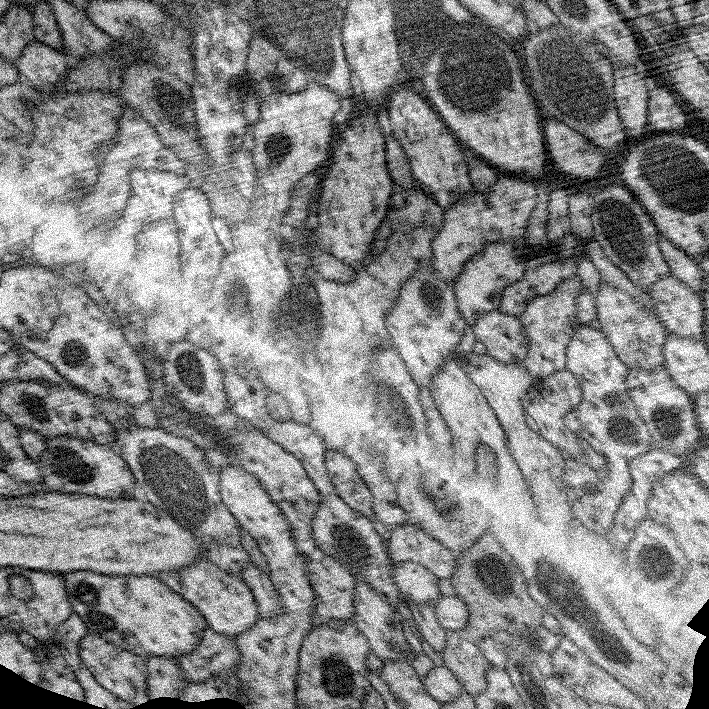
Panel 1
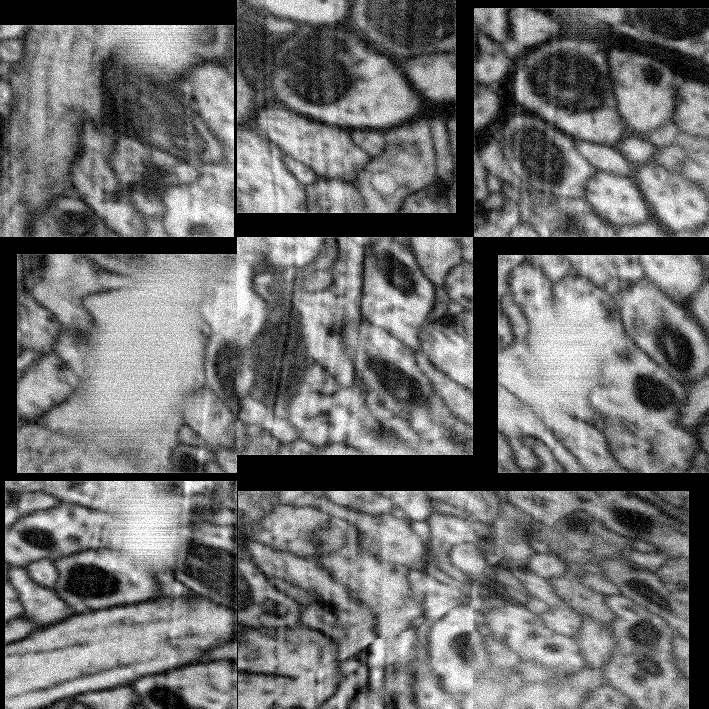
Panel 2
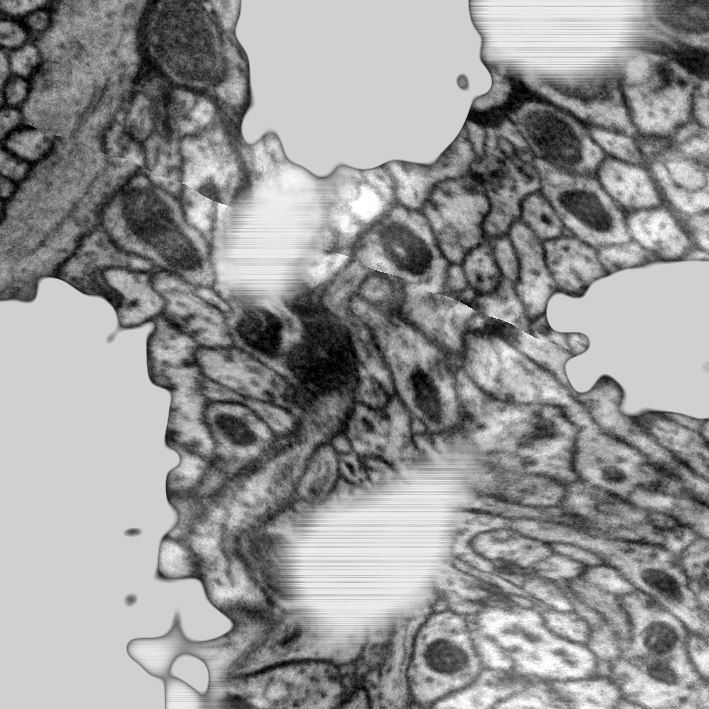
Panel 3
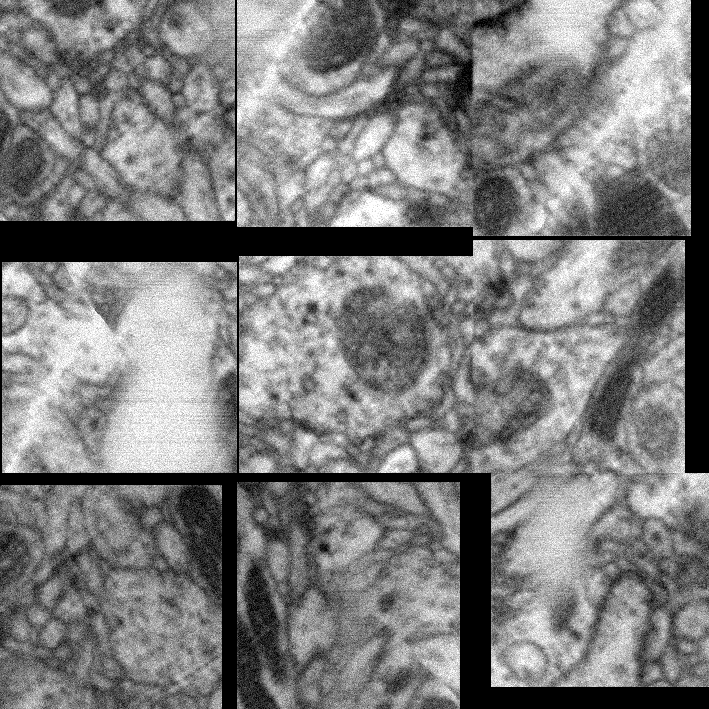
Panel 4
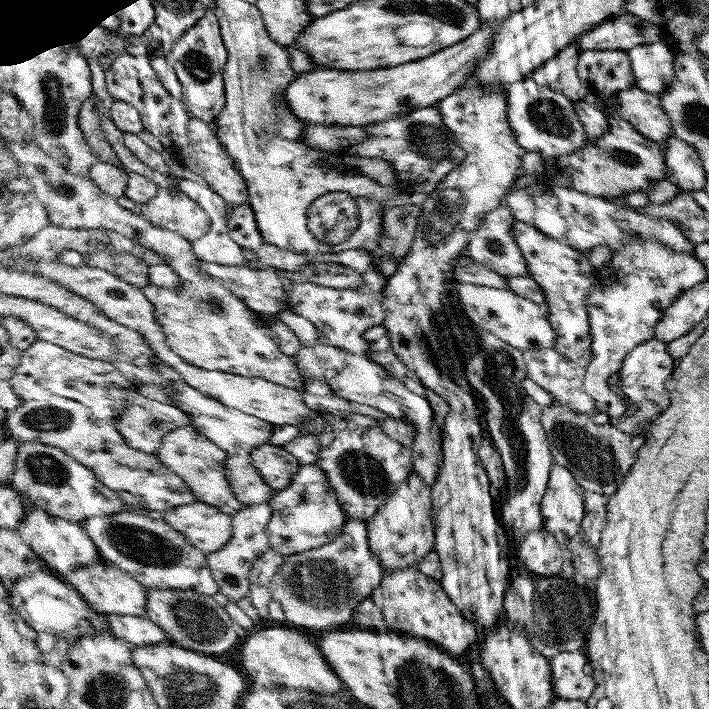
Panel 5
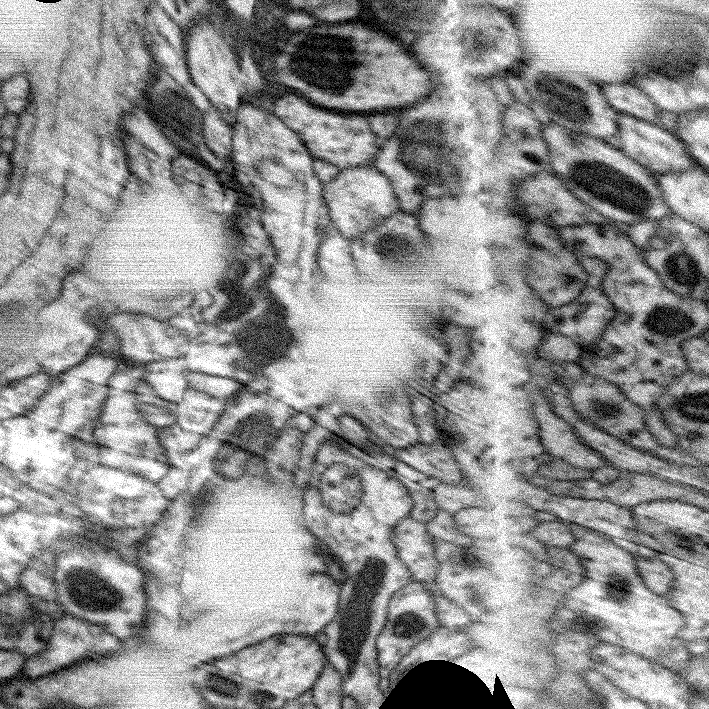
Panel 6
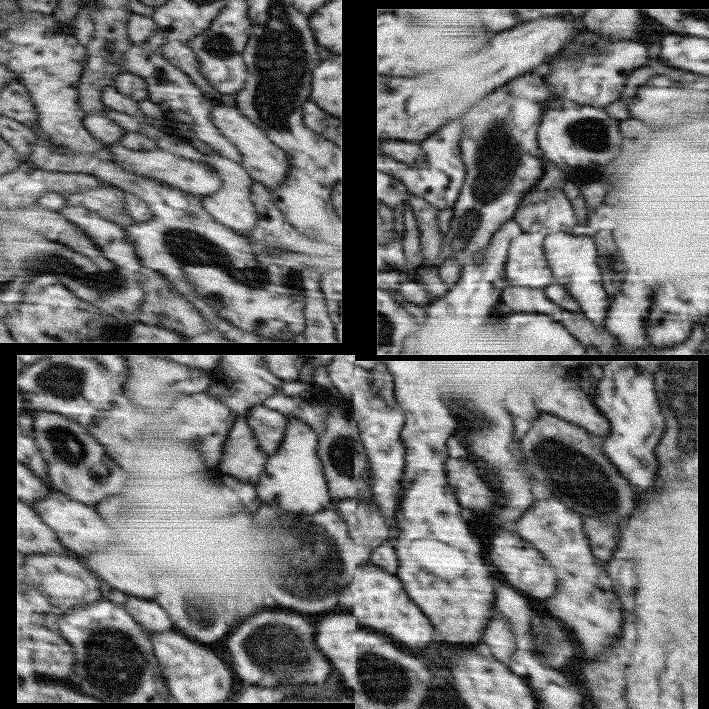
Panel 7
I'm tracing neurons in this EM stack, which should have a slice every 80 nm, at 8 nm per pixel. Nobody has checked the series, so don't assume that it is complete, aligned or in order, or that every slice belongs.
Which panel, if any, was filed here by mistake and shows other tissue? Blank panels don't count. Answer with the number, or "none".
4

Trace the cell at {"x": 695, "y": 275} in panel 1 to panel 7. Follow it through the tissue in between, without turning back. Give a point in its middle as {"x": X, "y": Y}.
{"x": 152, "y": 616}

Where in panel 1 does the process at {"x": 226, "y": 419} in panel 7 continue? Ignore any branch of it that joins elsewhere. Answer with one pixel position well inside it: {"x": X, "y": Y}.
{"x": 550, "y": 322}

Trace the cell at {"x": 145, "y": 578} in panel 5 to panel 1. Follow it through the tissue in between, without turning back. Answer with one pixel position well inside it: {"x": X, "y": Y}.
{"x": 637, "y": 335}

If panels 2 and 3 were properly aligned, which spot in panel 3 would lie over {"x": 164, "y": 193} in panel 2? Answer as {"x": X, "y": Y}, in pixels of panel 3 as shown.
{"x": 178, "y": 139}

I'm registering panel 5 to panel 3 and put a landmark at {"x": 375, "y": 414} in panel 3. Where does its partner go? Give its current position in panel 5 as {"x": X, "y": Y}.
{"x": 364, "y": 322}

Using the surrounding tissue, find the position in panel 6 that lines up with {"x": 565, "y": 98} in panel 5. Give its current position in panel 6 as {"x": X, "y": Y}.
{"x": 72, "y": 611}

